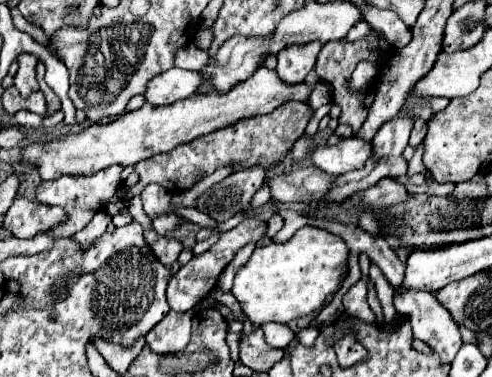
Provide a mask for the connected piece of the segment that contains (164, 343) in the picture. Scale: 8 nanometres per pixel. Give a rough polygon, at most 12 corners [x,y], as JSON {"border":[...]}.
{"border":[[193,310],[169,311],[147,333],[153,353],[179,353],[191,337]]}

